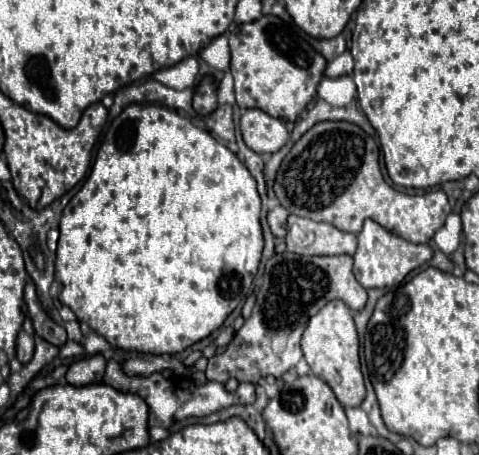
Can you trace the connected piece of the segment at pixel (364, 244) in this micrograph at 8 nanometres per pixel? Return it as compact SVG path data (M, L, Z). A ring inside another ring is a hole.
M373 219L365 221L363 231L357 235L357 239L359 239L359 245L357 245L357 251L353 255L353 259L355 259L353 273L355 273L355 279L365 289L373 289L373 287L395 287L395 285L403 283L403 279L413 269L421 267L423 263L427 263L433 257L433 249L429 245L415 245L415 243L405 241L403 237L391 235L385 227L381 227Z

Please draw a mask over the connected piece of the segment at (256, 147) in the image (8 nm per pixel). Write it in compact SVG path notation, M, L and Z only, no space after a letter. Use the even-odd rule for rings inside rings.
M247 109L243 113L241 135L245 145L261 155L279 151L289 139L285 123L281 119L267 115L261 109Z

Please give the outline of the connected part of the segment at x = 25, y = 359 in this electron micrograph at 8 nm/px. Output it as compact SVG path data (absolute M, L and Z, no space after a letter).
M27 319L25 325L21 327L19 335L17 335L17 359L25 365L31 361L35 353L35 343L33 343L33 327L31 327L31 321Z

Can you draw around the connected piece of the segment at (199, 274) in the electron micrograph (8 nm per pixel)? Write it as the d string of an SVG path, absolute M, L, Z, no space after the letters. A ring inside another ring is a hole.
M153 103L129 105L109 125L103 137L103 143L97 151L91 175L87 177L81 191L63 209L61 223L59 223L61 235L59 235L59 247L57 247L57 259L55 259L55 279L57 283L61 283L59 299L77 315L79 321L87 323L113 347L139 351L139 353L151 353L151 355L181 353L193 343L217 331L227 319L227 315L231 315L231 311L249 295L253 277L261 263L261 251L263 251L259 211L261 211L261 197L257 193L257 183L253 175L247 171L245 163L231 149L227 149L221 141L217 141L209 131L197 127L189 117L181 117L175 109L169 109L163 105L153 105Z

